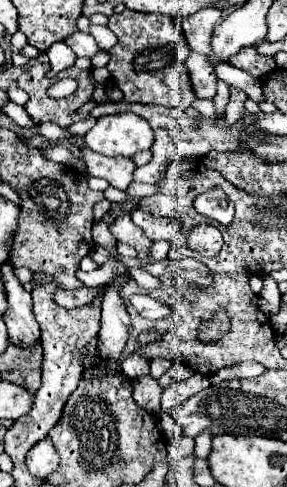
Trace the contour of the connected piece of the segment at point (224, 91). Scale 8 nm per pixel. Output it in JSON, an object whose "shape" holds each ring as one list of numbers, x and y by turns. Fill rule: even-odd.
{"shape":[[218,79,218,91,214,95,214,103,216,103,218,117,224,115,224,107,226,107,228,101,230,101,230,87,228,87,228,83,224,83,222,79]]}

